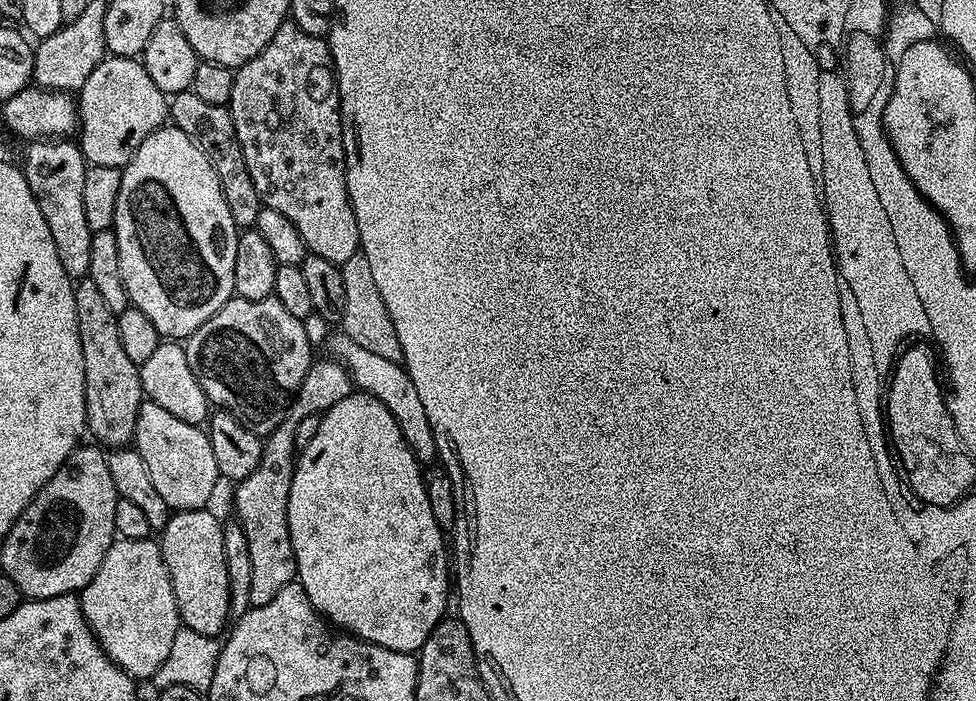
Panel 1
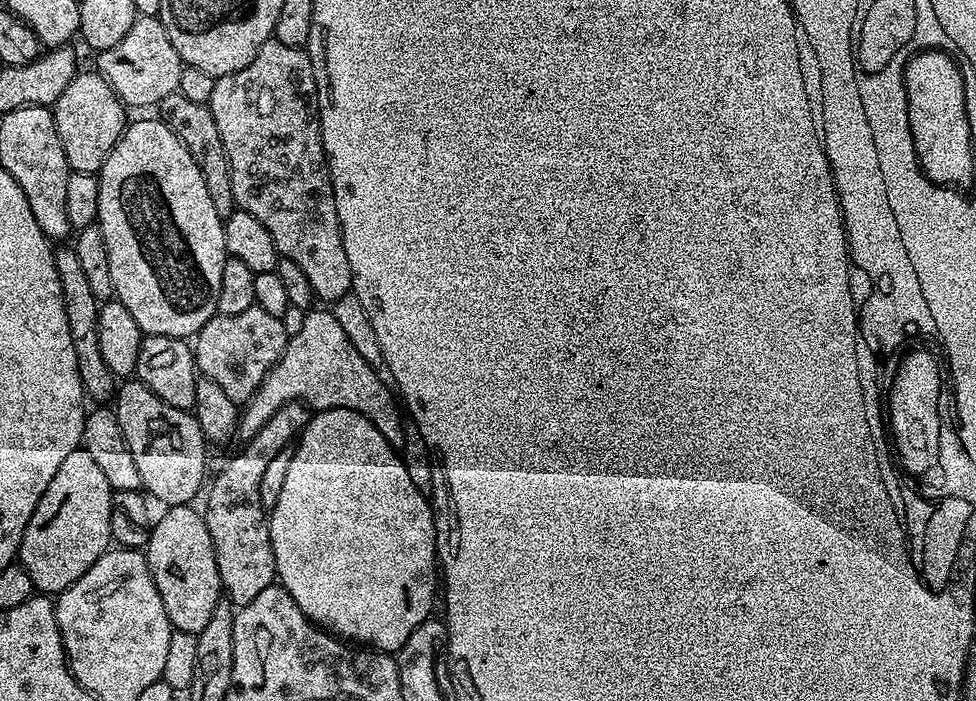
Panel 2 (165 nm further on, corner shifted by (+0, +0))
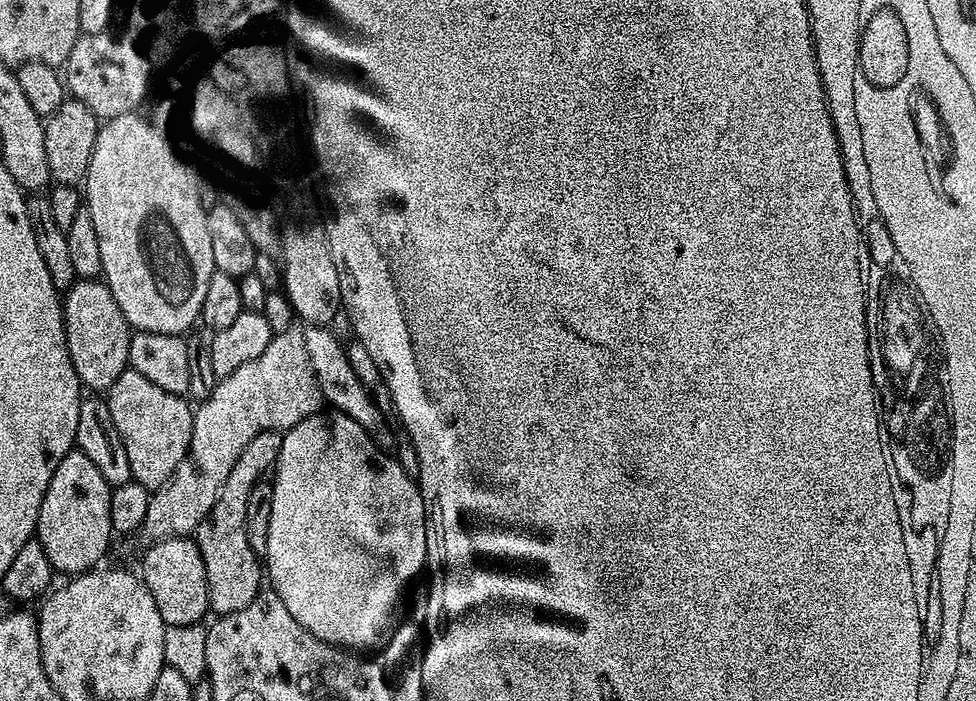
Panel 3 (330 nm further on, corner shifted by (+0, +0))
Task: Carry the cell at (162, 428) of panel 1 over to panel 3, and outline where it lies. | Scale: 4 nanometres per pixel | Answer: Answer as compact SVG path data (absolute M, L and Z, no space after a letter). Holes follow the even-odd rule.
M131 370L123 372L107 389L106 399L110 418L114 418L122 446L126 446L133 480L150 490L163 488L188 456L194 415L193 409L188 409L189 401L154 386L154 382Z

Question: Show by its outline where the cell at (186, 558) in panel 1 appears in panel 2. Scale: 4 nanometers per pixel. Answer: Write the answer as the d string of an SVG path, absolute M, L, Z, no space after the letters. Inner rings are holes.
M186 504L169 507L165 511L168 513L152 525L146 555L173 629L198 634L206 630L210 614L214 614L222 602L222 585L208 521L194 509L195 507Z

